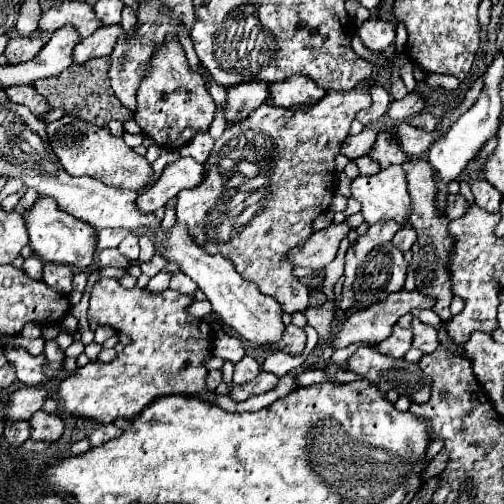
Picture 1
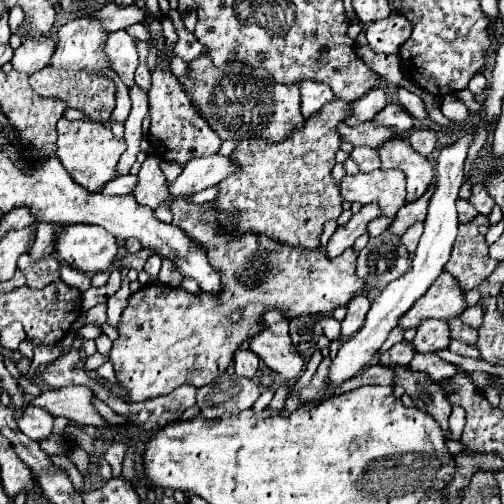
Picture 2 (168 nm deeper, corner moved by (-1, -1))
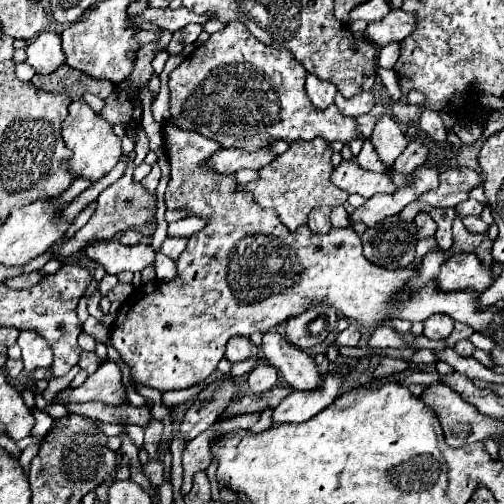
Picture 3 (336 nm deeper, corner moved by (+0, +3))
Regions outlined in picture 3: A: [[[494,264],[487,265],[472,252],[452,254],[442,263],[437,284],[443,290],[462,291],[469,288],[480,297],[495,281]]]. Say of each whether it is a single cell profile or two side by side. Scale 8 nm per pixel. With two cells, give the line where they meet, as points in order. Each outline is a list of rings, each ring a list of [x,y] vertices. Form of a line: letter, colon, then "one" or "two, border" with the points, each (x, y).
A: one

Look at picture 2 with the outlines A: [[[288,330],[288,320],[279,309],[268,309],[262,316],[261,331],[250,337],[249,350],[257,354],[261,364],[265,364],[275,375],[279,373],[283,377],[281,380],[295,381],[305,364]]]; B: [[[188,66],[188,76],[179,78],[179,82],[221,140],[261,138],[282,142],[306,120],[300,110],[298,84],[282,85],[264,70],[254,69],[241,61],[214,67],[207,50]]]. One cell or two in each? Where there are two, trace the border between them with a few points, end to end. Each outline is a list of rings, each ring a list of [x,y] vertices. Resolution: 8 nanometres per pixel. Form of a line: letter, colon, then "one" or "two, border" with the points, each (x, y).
A: one
B: one

